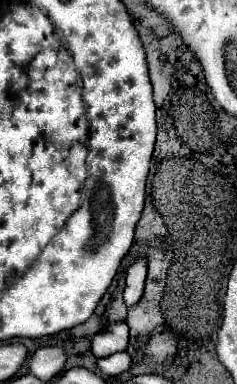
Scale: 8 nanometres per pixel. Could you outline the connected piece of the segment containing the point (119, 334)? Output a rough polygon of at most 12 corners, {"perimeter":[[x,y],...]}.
{"perimeter":[[126,321],[108,323],[92,337],[92,353],[108,357],[128,345]]}

